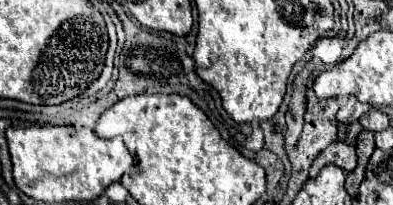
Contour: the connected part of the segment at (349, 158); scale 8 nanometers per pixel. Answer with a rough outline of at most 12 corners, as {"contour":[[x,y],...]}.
{"contour":[[346,142],[324,148],[310,168],[314,178],[326,164],[352,172],[356,148]]}

